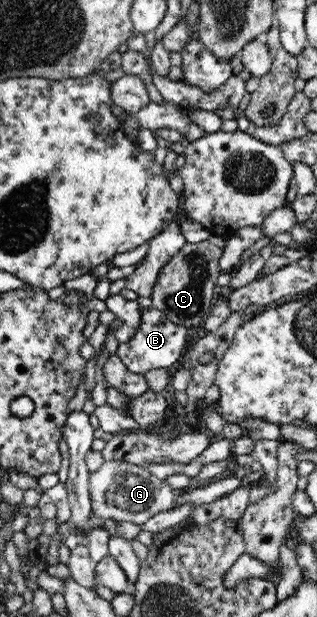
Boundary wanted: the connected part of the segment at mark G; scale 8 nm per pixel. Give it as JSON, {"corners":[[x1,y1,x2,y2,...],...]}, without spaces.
{"corners":[[108,460,96,472,89,472,92,512,100,519,145,523,154,514,174,507,177,491,152,475,148,469,126,461]]}

